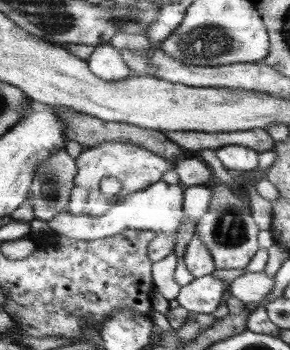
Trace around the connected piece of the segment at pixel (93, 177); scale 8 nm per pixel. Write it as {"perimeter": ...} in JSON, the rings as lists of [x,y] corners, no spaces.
{"perimeter":[[[104,143],[97,147],[84,147],[81,155],[75,159],[75,165],[77,174],[66,211],[73,215],[87,214],[91,217],[103,216],[107,212],[107,209],[103,209],[103,195],[99,193],[99,183],[103,177],[115,177],[119,180],[121,191],[117,196],[125,200],[129,194],[145,190],[162,181],[165,172],[175,169],[167,158],[133,143]]]}

